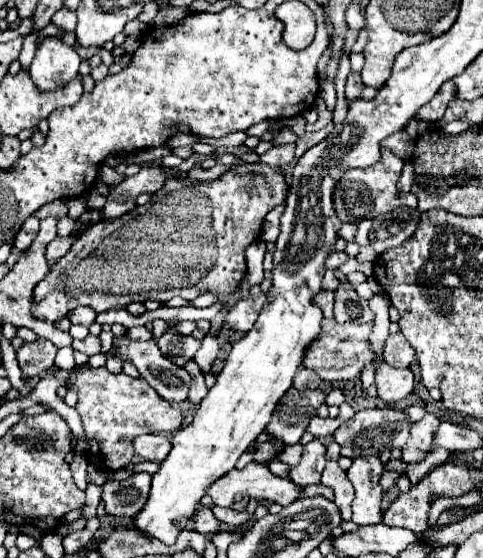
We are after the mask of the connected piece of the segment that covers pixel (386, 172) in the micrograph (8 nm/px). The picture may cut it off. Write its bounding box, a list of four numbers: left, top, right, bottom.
[334,148,418,224]

